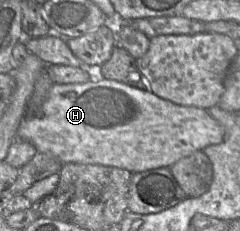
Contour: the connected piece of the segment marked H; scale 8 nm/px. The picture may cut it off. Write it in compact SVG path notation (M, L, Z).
M93 77L85 83L54 83L40 108L25 116L16 132L17 137L34 145L38 152L53 156L63 164L99 164L123 168L132 173L171 167L195 151L221 143L224 135L224 127L207 109L178 105L148 89L100 77Z

